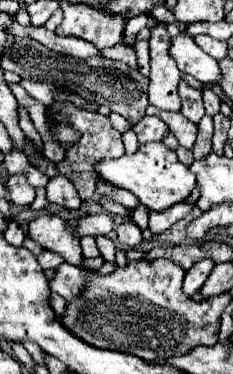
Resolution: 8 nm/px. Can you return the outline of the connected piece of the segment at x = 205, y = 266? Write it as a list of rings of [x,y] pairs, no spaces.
[[[199,260],[199,264],[195,264],[187,276],[185,276],[185,282],[183,282],[183,292],[185,296],[193,296],[207,280],[209,272],[213,270],[215,264],[211,264],[211,260]]]

